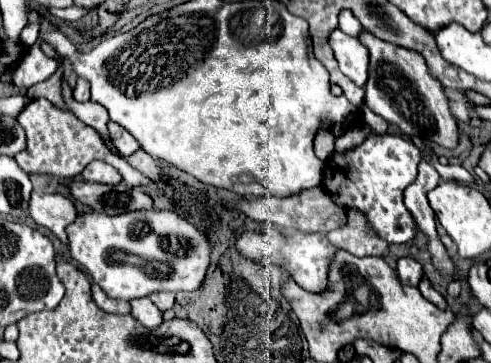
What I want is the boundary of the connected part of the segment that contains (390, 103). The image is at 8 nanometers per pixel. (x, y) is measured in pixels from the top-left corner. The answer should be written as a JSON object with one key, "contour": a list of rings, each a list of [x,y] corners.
{"contour":[[[363,32],[359,40],[367,46],[371,54],[369,62],[369,80],[365,84],[365,106],[371,108],[375,114],[385,118],[389,124],[395,124],[401,128],[403,134],[409,138],[419,136],[425,140],[425,134],[433,130],[437,134],[433,138],[435,144],[443,148],[455,148],[459,140],[457,122],[453,120],[449,112],[449,102],[445,98],[443,86],[439,80],[433,80],[429,76],[429,68],[425,64],[425,58],[417,52],[409,52],[407,48],[397,48],[395,44],[389,44],[385,40],[377,40],[373,34]]]}

